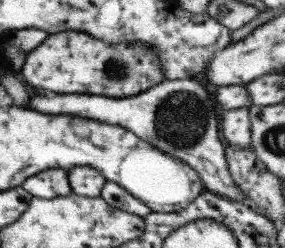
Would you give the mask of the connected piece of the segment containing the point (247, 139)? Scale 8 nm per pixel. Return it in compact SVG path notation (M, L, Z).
M249 107L235 108L235 110L227 110L221 118L223 138L231 146L251 147L251 119L249 114Z

